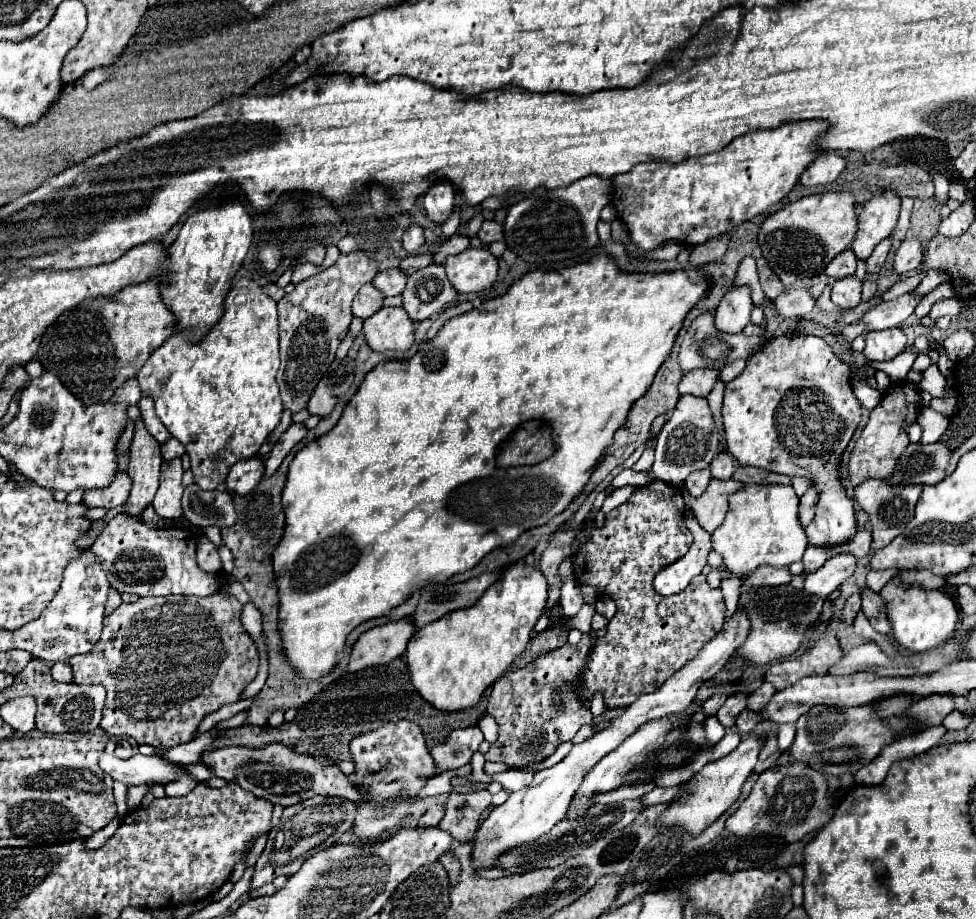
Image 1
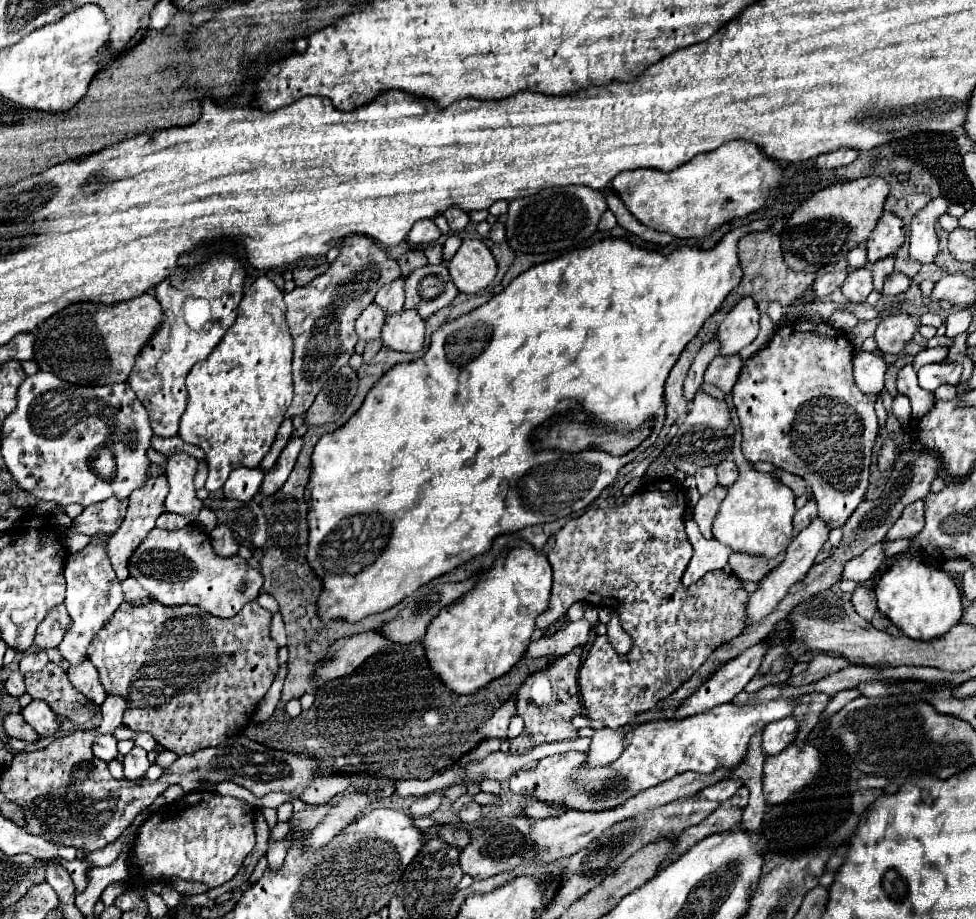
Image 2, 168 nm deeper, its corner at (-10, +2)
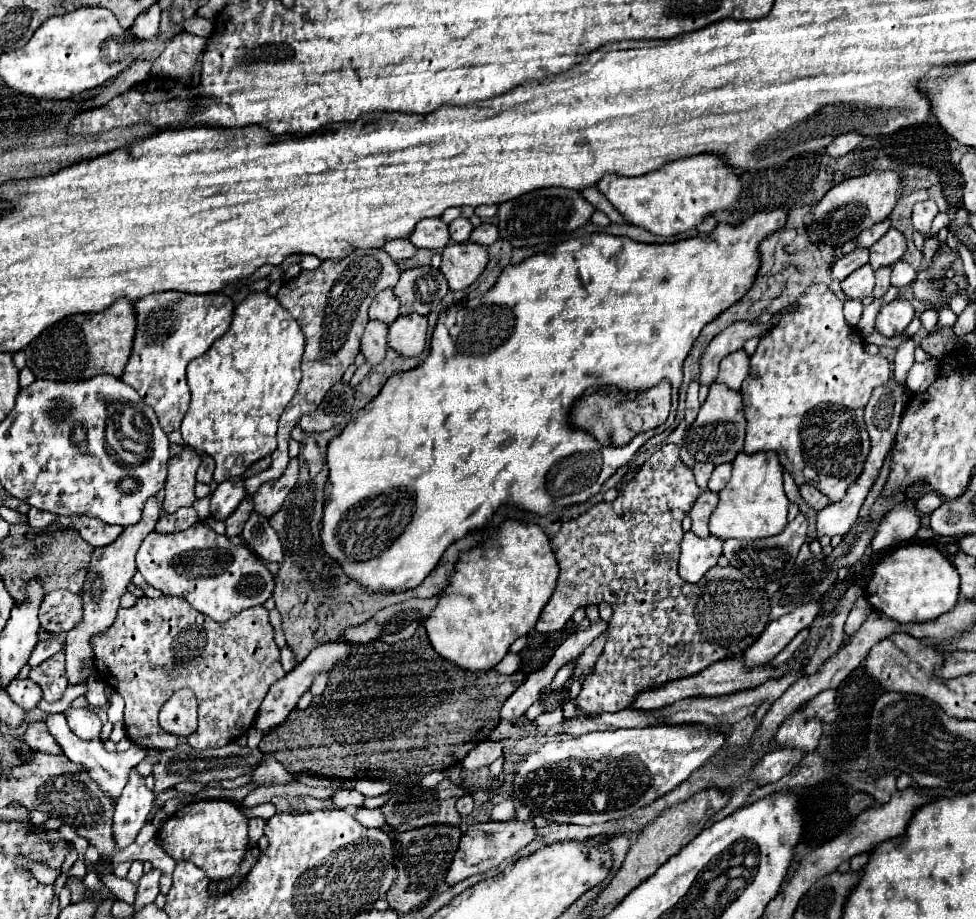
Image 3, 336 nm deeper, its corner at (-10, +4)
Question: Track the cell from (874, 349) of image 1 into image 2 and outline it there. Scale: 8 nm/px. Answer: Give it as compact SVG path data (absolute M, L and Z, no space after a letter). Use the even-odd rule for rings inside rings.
M892 313L876 327L876 341L882 353L902 353L906 343L912 341L918 331L912 315L908 313Z

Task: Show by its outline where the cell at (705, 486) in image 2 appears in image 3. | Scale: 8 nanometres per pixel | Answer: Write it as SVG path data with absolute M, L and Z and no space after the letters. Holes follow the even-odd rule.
M696 463L696 465L694 465L696 485L698 485L702 491L708 487L708 481L710 481L712 471L714 471L714 465L712 465L712 463Z

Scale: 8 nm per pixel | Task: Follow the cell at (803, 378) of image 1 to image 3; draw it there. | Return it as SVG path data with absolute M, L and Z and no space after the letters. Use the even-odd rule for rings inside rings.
M812 285L798 301L798 311L784 315L762 339L756 353L750 357L752 375L742 383L742 403L746 415L746 453L774 451L780 463L790 471L796 485L810 483L824 493L830 503L842 499L848 487L864 469L870 439L864 427L864 407L878 385L888 383L890 363L882 355L870 355L864 349L862 335L846 325L842 301L828 285Z

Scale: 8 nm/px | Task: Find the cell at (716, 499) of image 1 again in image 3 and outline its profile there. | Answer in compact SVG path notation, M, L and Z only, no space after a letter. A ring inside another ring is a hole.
M702 491L700 497L696 499L694 507L690 509L690 517L692 517L692 531L698 537L708 537L708 519L712 515L712 511L716 509L718 503L718 493L714 491Z

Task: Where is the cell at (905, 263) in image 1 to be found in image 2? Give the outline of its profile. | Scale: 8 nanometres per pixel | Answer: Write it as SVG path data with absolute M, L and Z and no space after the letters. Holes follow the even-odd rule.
M944 197L932 199L924 209L920 209L910 225L910 257L920 263L934 263L938 253L938 237L934 223L946 213L948 201Z

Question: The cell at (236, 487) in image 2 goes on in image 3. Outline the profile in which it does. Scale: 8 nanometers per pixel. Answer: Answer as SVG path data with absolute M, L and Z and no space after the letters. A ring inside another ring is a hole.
M236 477L236 479L226 479L224 483L218 485L218 489L212 493L212 505L210 505L210 513L216 519L226 519L228 515L234 513L234 509L240 505L240 501L246 497L246 489L244 489L244 479Z

